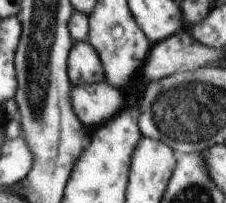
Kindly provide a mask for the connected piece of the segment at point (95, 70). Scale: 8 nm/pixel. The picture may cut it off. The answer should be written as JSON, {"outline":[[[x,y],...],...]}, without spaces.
{"outline":[[[88,40],[76,42],[72,46],[68,54],[67,72],[71,84],[103,80],[103,66],[99,55]]]}

